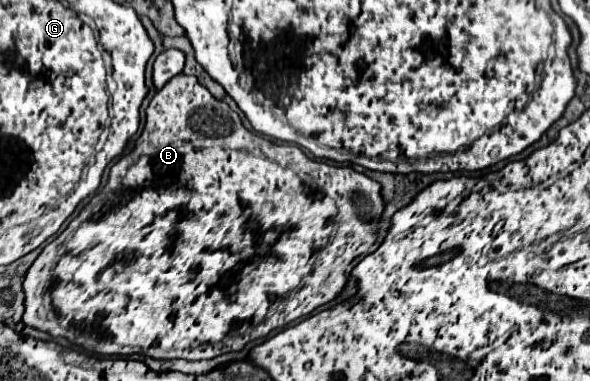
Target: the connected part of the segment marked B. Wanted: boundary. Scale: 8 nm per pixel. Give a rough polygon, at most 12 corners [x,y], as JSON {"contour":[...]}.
{"contour":[[179,73],[23,283],[95,353],[333,301],[381,185]]}

